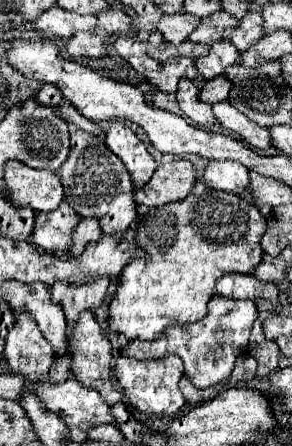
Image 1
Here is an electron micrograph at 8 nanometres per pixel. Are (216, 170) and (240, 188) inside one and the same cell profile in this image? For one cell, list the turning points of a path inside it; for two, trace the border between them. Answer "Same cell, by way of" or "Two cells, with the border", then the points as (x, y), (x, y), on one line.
Same cell, by way of (225, 178), (239, 182)

